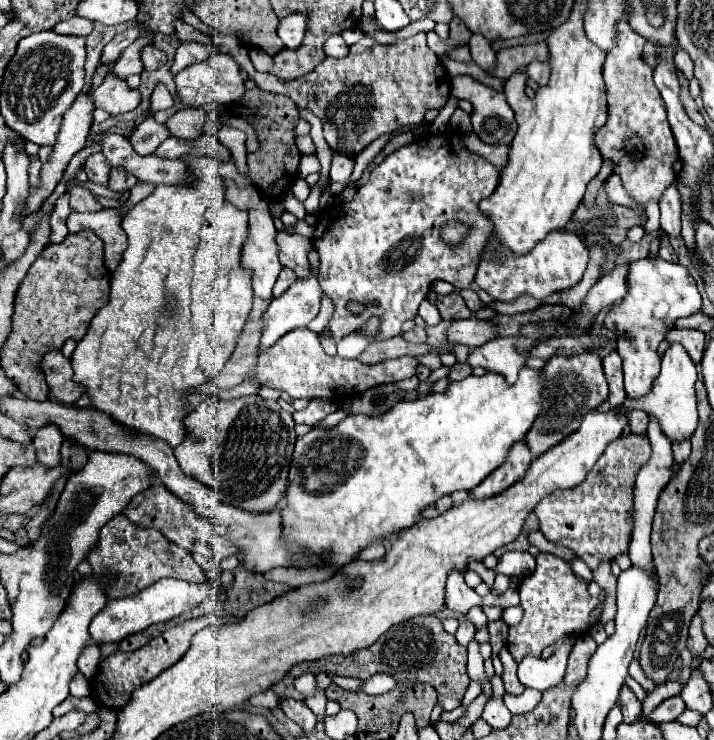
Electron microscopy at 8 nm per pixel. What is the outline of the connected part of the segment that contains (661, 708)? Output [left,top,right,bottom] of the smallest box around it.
[641,696,683,724]

